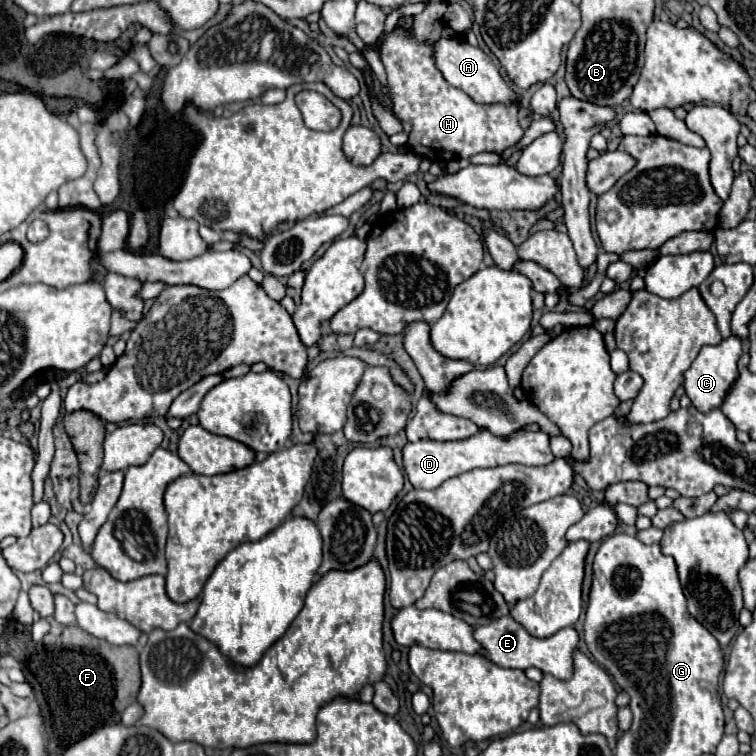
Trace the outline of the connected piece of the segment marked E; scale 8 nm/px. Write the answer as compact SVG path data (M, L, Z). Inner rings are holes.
M504 615L486 625L474 625L472 633L474 639L480 643L480 647L486 651L486 655L490 657L490 661L496 663L498 667L512 667L512 669L538 667L540 671L550 673L556 679L572 677L572 651L578 645L578 633L572 627L566 627L548 639L536 639L510 615Z

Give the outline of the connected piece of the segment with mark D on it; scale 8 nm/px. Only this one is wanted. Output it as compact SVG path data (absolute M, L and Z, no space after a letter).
M490 431L476 433L462 441L416 441L406 443L402 447L402 469L416 489L436 489L444 481L458 477L472 469L486 469L486 467L498 467L508 463L520 463L520 465L548 465L554 461L554 455L550 451L550 437L544 431L532 433L532 431L516 431L516 435L510 435L510 439L500 439L492 435Z

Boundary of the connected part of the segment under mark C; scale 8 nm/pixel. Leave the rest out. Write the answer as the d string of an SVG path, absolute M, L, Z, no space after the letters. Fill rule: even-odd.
M734 335L724 339L720 345L702 347L702 351L696 357L696 361L686 371L686 381L684 381L686 395L690 397L692 405L698 411L708 413L712 409L720 409L722 407L728 391L732 389L732 385L738 379L738 359L740 359L740 355L742 355L742 343Z

